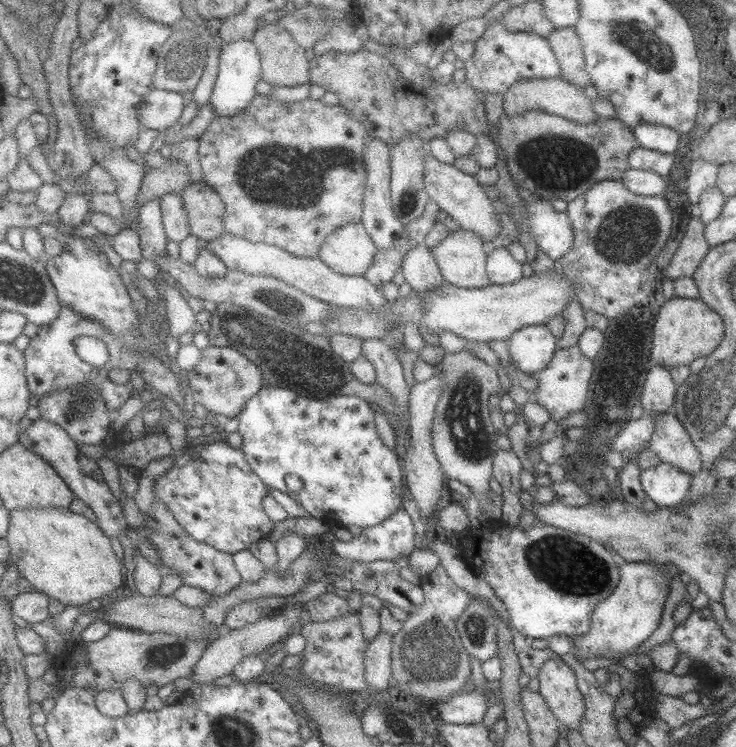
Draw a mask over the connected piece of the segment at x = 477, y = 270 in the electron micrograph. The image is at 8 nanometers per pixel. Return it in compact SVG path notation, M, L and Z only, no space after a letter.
M458 228L434 250L447 283L462 288L486 288L490 284L490 253L479 233Z

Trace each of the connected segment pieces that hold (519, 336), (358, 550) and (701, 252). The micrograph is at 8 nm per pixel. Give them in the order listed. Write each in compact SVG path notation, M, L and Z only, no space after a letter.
M546 325L522 327L507 343L510 360L526 374L546 368L558 349L558 339Z
M402 508L382 524L363 529L362 534L351 542L336 540L332 547L335 553L348 558L348 560L358 560L358 562L364 563L378 560L395 561L404 558L404 556L412 556L417 550L416 535L419 535L419 532L416 532L414 518L408 514L406 509Z
M696 213L692 216L679 248L673 254L666 277L692 277L711 246L705 237L705 225Z

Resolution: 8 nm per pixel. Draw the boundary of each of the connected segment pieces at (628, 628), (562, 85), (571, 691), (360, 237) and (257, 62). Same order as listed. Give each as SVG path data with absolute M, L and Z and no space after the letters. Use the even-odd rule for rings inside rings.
M627 562L624 564L619 568L619 583L608 598L601 600L596 605L596 610L591 616L589 631L586 634L576 635L579 638L579 642L572 645L570 654L578 658L580 662L583 662L587 658L606 656L606 654L618 654L621 657L623 656L621 654L630 652L640 646L660 624L664 604L666 604L666 600L670 596L671 580L672 577L664 564L652 566L648 563Z
M560 77L524 80L512 86L503 99L503 109L508 116L522 114L528 110L540 110L578 124L594 124L599 119L592 109L593 100L586 96L585 90L582 87L569 84Z
M559 655L546 660L537 678L540 694L557 716L561 727L581 730L586 703L578 690L574 669L561 660Z
M364 223L339 228L322 247L320 258L336 272L365 275L376 264L379 248Z
M241 39L225 43L220 55L219 76L210 102L216 105L218 117L236 116L247 110L259 95L258 84L263 79L263 56L254 39Z

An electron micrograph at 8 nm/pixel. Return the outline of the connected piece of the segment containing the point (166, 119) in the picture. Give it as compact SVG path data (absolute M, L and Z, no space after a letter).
M155 88L139 111L146 129L168 131L180 122L186 105L184 93Z

